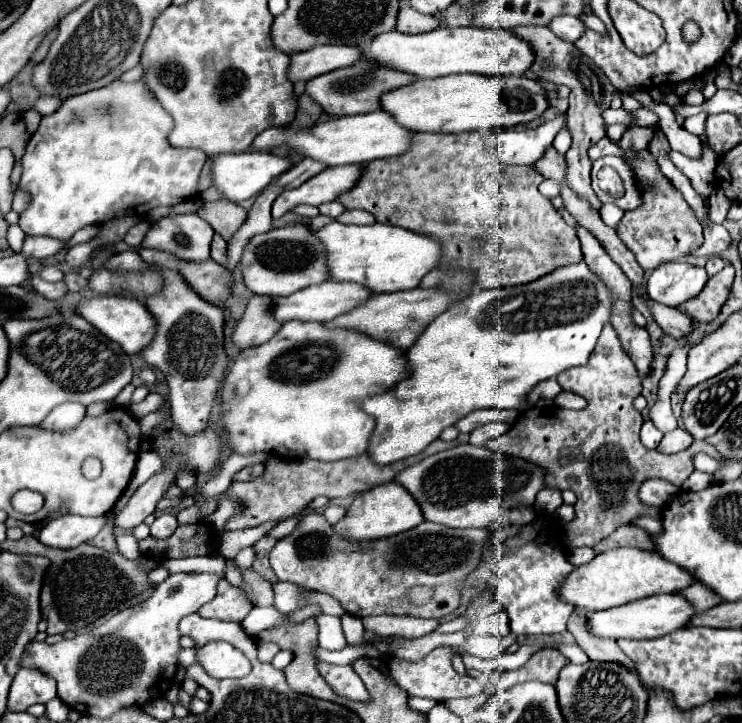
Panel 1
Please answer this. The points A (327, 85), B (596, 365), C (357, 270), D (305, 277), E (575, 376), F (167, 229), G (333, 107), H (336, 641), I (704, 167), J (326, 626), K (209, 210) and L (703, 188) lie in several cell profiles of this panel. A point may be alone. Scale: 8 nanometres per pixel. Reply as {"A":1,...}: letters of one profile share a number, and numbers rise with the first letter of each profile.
{"A":1,"B":2,"C":3,"D":4,"E":2,"F":5,"G":1,"H":6,"I":7,"J":6,"K":8,"L":7}

